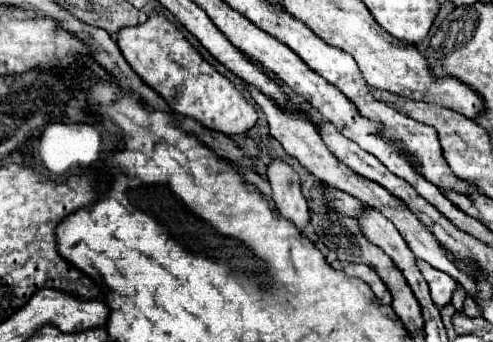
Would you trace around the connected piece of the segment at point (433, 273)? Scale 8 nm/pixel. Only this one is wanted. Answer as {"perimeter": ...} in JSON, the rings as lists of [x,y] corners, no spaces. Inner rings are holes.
{"perimeter":[[[416,259],[416,267],[420,269],[420,273],[424,275],[428,287],[430,287],[430,295],[432,295],[432,301],[438,305],[438,307],[446,307],[450,301],[452,301],[452,293],[460,287],[458,281],[454,281],[448,273],[444,271],[438,271],[434,269],[432,265],[424,263],[422,259]]]}

